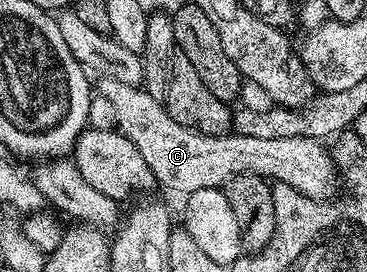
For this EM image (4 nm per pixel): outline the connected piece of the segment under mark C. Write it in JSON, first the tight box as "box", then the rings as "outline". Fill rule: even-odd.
{"box":[97,78,336,200],"outline":[[[102,78],[97,83],[97,93],[112,104],[118,121],[117,129],[132,144],[152,174],[159,187],[175,190],[179,196],[200,192],[200,188],[225,187],[226,181],[237,174],[255,174],[274,182],[283,182],[296,192],[309,198],[326,200],[331,197],[336,182],[336,167],[329,149],[326,150],[317,138],[261,139],[233,132],[225,134],[202,134],[185,126],[166,111],[163,103],[157,102],[141,86],[120,84],[120,80]]]}

